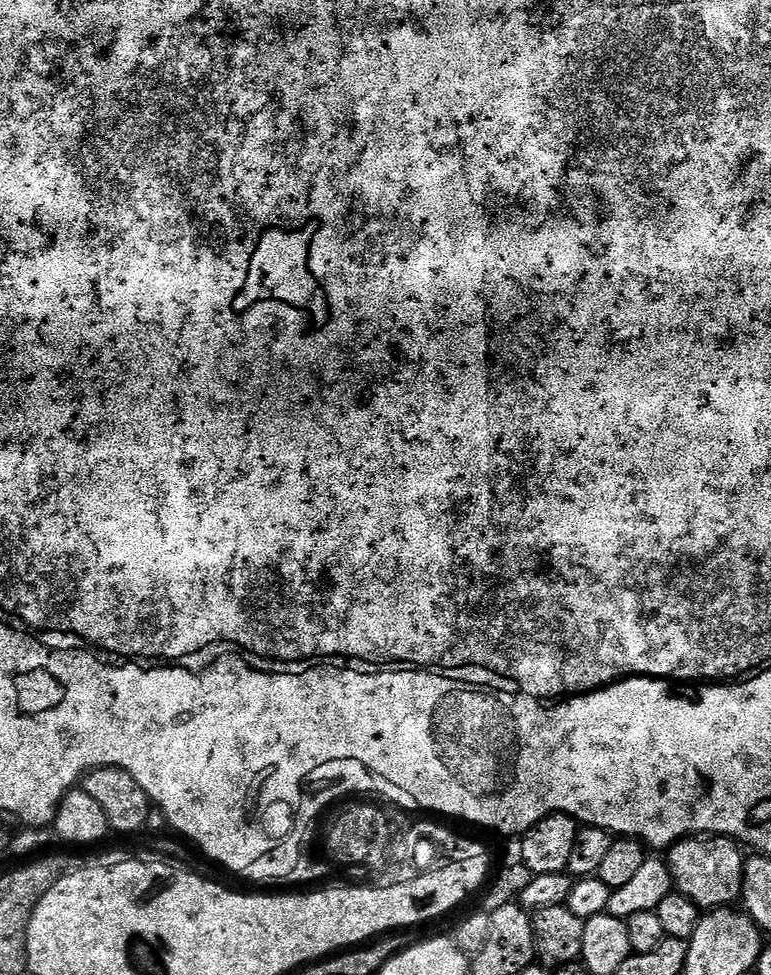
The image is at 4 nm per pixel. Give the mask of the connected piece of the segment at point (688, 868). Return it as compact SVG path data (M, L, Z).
M701 834L678 840L666 852L666 863L675 891L690 898L702 910L726 908L741 899L746 852L739 840Z

